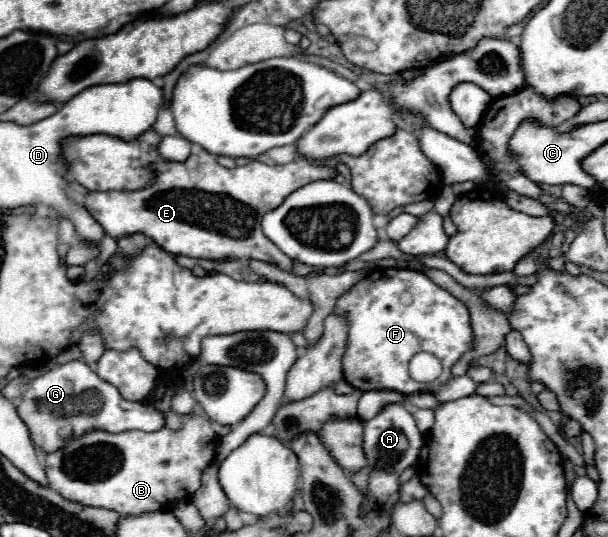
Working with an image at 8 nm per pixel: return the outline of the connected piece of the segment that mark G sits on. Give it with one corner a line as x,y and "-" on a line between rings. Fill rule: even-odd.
70,361
30,381
16,411
26,423
34,445
44,453
58,451
68,443
68,439
76,439
88,431
158,431
166,425
164,413
152,403
126,401
112,383
100,379
84,361

